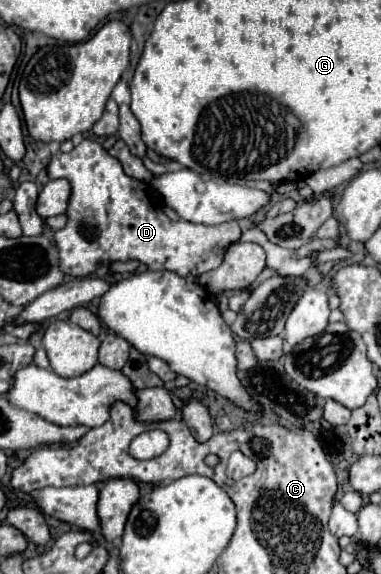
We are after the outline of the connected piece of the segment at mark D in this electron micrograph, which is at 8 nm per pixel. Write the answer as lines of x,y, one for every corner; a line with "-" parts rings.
83,139
73,151
69,153
55,153
47,167
49,179
67,179
71,183
71,197
67,205
67,225
59,231
55,231
53,239
59,249
59,269
63,269
65,275
73,277
87,277
89,273
95,273
101,261
129,261
137,259
145,263
151,271
155,269
167,269
173,273
195,275
199,277
205,271
211,271
221,265
223,255
231,243
235,243
241,235
241,229
237,221
227,221
219,225
197,225
189,221
169,221
169,217
163,213
163,201
153,193
153,187
145,181
137,181
129,175
125,175
119,159
111,157
101,143
93,139

